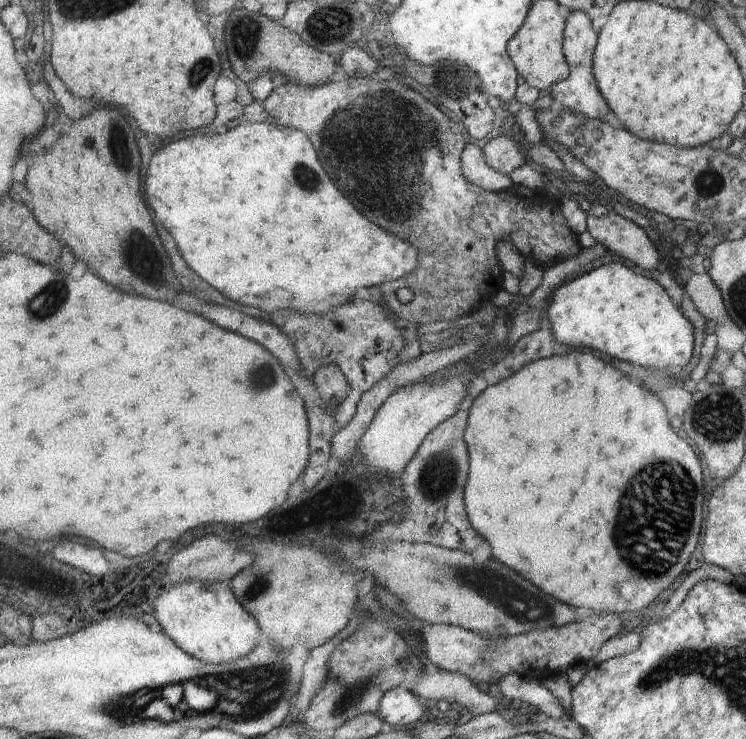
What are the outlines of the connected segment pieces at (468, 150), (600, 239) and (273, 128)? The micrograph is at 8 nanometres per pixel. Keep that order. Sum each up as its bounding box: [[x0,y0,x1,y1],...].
[[461,144,514,192],[586,212,656,271],[145,121,420,316]]

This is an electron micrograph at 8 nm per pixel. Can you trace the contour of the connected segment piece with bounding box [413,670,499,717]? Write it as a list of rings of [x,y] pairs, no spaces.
[[[441,670],[439,674],[425,674],[423,680],[415,682],[413,692],[425,700],[447,700],[452,705],[465,706],[475,717],[499,710],[497,698],[479,690],[469,677],[459,672]]]

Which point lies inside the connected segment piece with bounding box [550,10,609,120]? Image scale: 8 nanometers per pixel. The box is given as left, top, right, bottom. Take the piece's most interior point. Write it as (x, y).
(579, 93)

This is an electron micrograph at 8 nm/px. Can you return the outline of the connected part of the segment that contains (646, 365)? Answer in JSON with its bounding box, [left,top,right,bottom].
[548,262,693,371]

